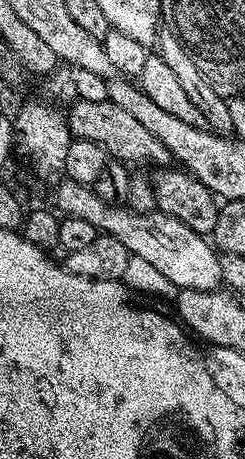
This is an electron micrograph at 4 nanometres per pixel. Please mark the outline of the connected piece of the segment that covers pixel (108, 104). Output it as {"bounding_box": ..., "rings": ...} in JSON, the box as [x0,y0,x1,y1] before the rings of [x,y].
{"bounding_box":[64,100,171,167],"rings":[[[75,100],[69,109],[70,114],[65,114],[64,120],[70,127],[71,138],[83,137],[92,143],[100,143],[107,155],[123,163],[147,161],[150,167],[166,167],[171,164],[168,147],[164,147],[164,143],[160,143],[160,139],[156,139],[152,131],[147,131],[129,111],[124,111],[124,107],[116,107],[116,103],[109,100],[100,103]]]}

